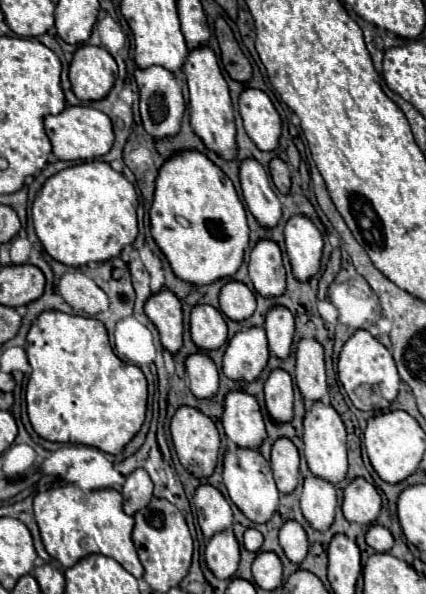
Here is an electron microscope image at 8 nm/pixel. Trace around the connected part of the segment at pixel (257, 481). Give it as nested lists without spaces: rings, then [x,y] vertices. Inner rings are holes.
[[[231,446],[225,452],[225,460],[223,460],[223,482],[227,486],[229,498],[233,500],[233,504],[239,506],[239,510],[251,520],[251,522],[267,522],[277,504],[279,504],[279,490],[275,486],[273,480],[273,472],[269,462],[261,456],[261,452],[253,450],[253,448],[239,448],[239,446]]]

